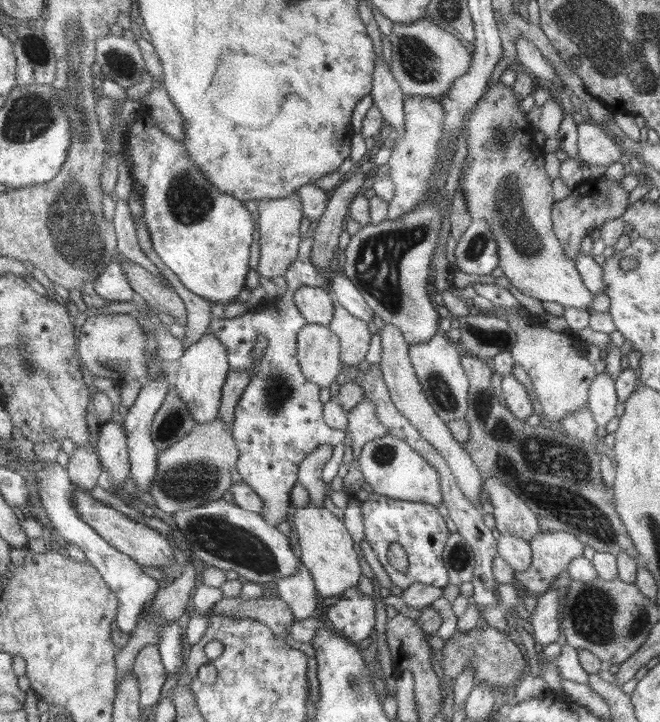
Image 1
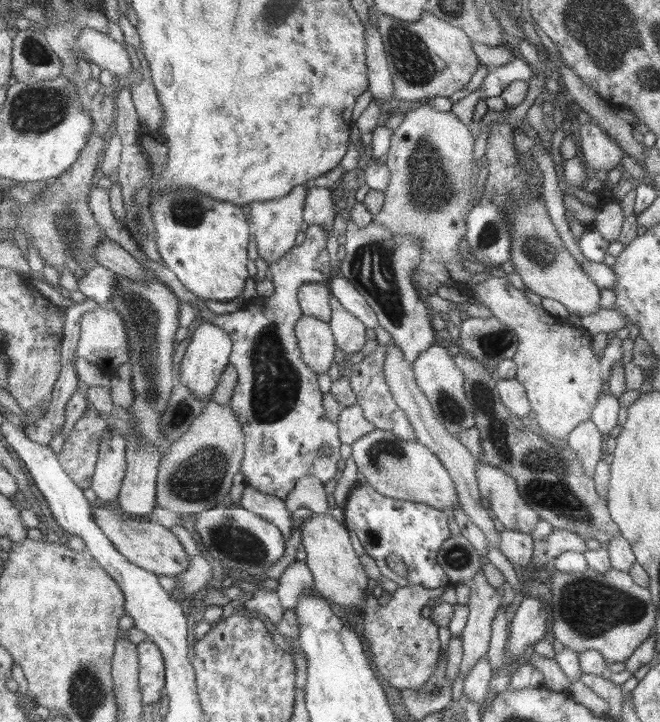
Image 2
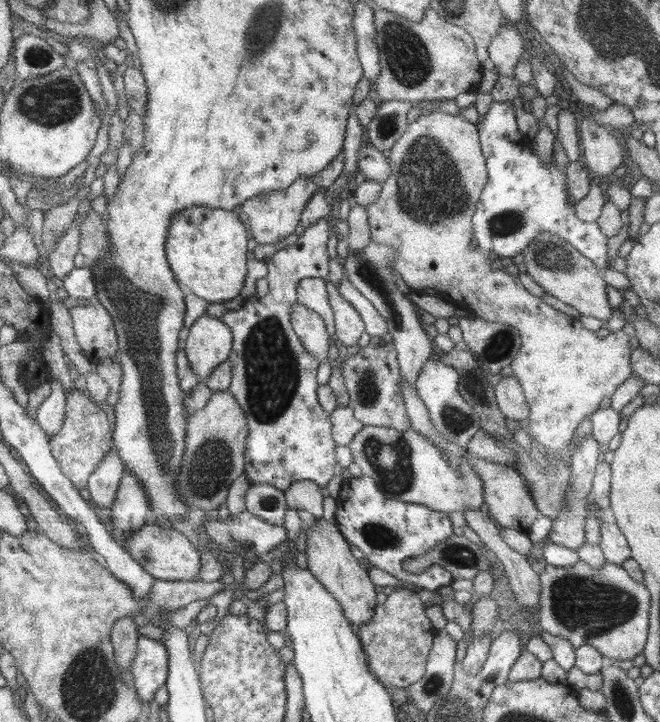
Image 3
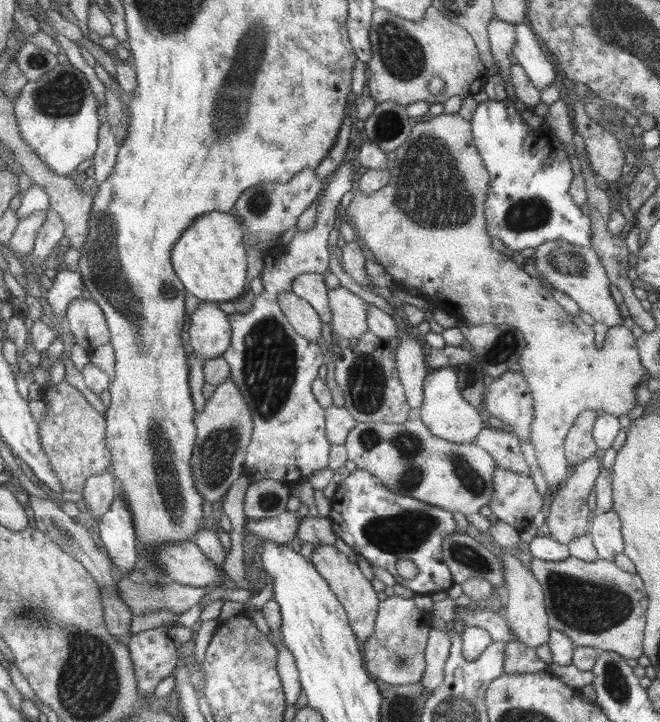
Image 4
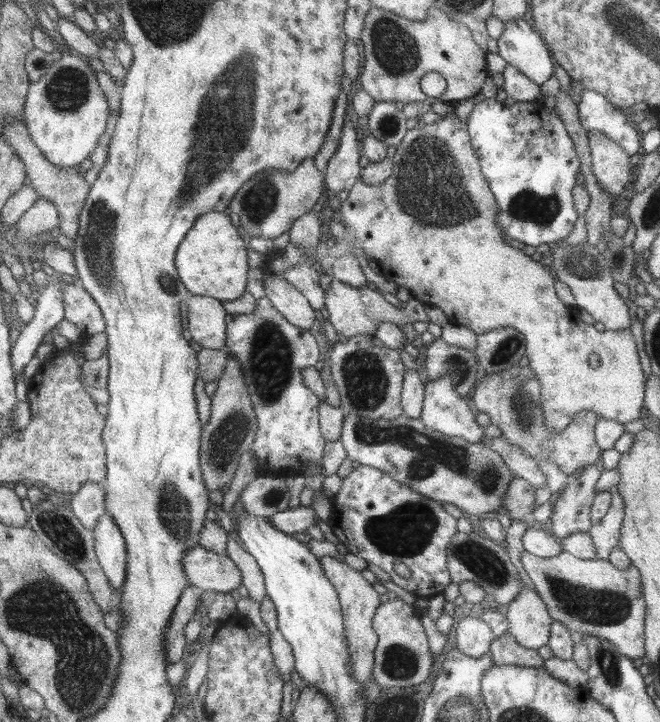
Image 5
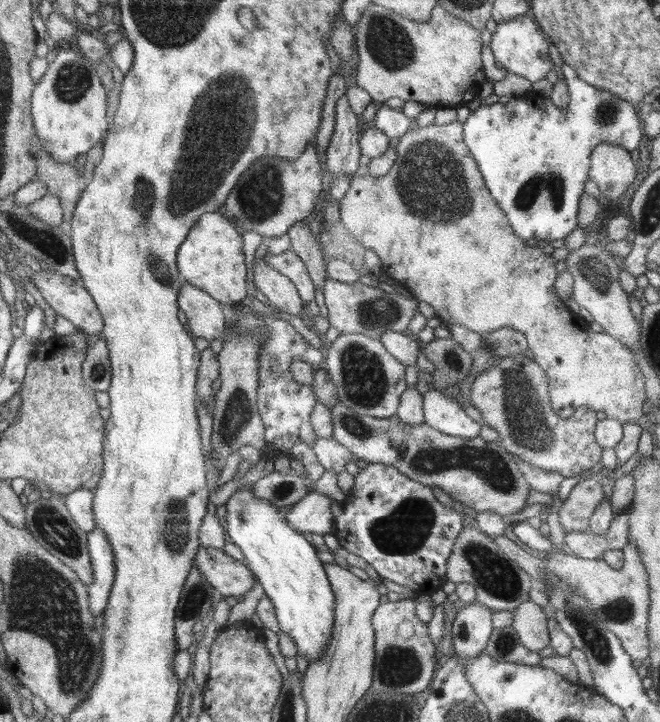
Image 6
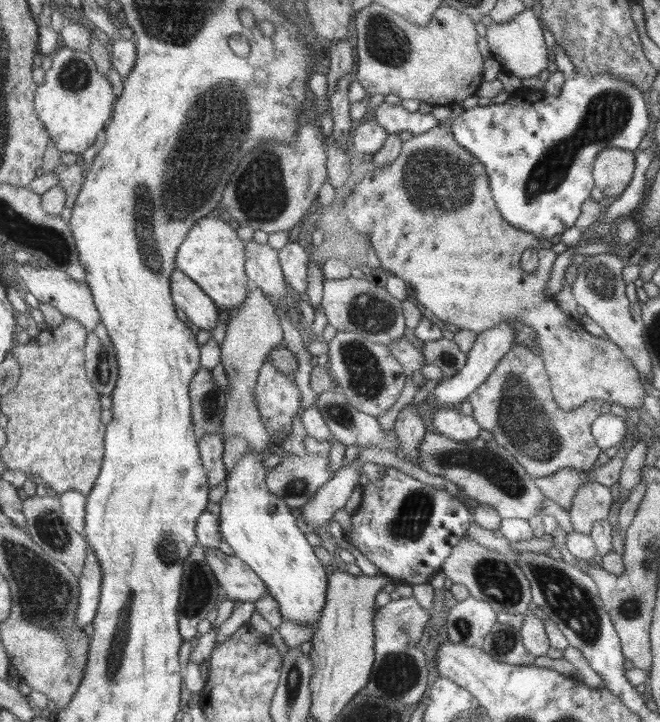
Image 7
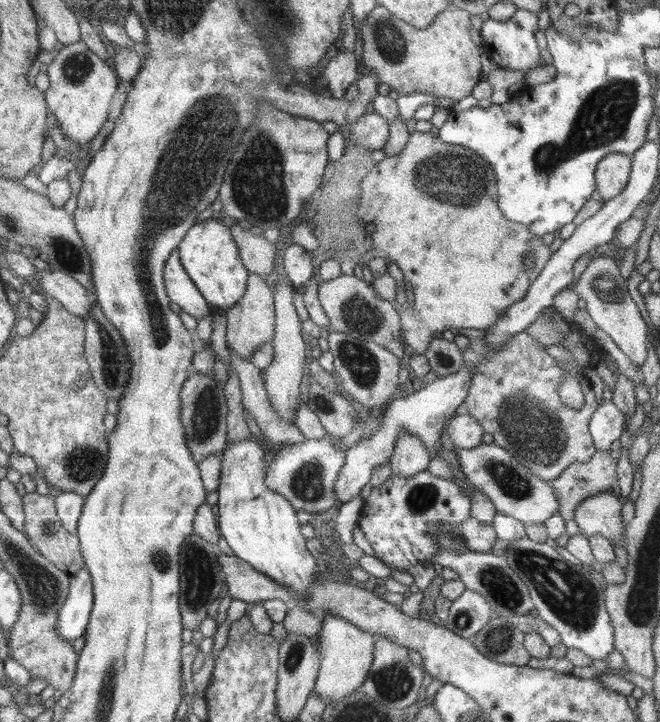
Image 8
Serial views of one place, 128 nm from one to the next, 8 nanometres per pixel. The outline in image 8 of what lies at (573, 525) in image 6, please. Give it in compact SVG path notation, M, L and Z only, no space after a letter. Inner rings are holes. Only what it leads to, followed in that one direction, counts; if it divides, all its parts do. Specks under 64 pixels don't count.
M604 492L578 504L574 520L586 537L600 534L614 546L625 540L628 522L624 520L622 510L620 500L612 492Z

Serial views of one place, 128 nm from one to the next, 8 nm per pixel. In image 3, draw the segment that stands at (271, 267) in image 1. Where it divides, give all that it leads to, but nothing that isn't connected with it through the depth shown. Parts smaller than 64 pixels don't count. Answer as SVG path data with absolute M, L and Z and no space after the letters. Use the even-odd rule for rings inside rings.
M298 177L288 188L260 193L241 204L240 210L248 216L248 230L259 244L270 244L283 240L293 232L300 231L303 208L314 192L322 188L312 181L312 177Z

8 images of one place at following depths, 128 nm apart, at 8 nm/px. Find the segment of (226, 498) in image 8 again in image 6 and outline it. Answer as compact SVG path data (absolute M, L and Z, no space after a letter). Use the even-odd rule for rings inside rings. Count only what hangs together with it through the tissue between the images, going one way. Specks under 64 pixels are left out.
M244 484L242 488L236 490L225 506L227 539L242 552L248 569L252 571L256 580L262 585L265 595L272 601L280 630L292 637L292 641L298 647L297 654L304 655L308 664L312 663L316 657L322 655L322 651L326 651L326 645L334 630L334 607L336 607L323 562L317 556L317 548L288 525L284 513L274 503L259 500L253 492L252 484Z

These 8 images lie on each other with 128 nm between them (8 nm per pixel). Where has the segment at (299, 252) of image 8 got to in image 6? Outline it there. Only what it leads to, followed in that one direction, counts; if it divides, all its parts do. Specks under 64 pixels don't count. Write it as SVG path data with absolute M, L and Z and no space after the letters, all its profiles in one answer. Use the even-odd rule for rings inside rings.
M291 248L279 255L273 255L268 252L264 259L294 283L300 298L302 298L305 304L315 300L315 288L314 284L312 284L312 278L308 276L308 270L306 270L304 261L296 252Z

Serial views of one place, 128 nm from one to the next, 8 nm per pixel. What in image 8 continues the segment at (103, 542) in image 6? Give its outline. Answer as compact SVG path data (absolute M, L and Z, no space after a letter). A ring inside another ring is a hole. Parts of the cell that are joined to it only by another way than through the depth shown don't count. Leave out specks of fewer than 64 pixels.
M84 568L70 576L66 599L58 610L58 621L54 627L56 634L70 643L83 636L93 604L92 578L90 572Z

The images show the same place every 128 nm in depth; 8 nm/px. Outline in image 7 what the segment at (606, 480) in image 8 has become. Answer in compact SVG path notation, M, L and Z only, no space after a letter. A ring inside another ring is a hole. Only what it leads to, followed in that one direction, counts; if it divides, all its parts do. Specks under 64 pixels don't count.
M594 468L581 472L576 469L562 469L550 477L534 479L538 489L550 499L558 503L566 512L570 510L576 492L586 484L593 483Z

